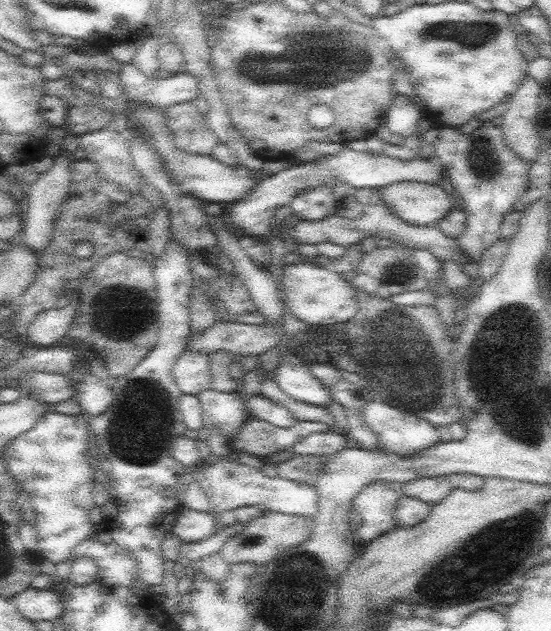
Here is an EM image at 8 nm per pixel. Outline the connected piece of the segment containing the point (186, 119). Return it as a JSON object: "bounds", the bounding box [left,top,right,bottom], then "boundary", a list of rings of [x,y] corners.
{"bounds":[165,101,219,155],"boundary":[[[189,101],[170,106],[166,109],[165,118],[168,129],[172,131],[174,145],[180,151],[186,151],[190,154],[210,155],[214,148],[219,146],[218,136],[210,129],[207,115],[201,113],[194,102]]]}

